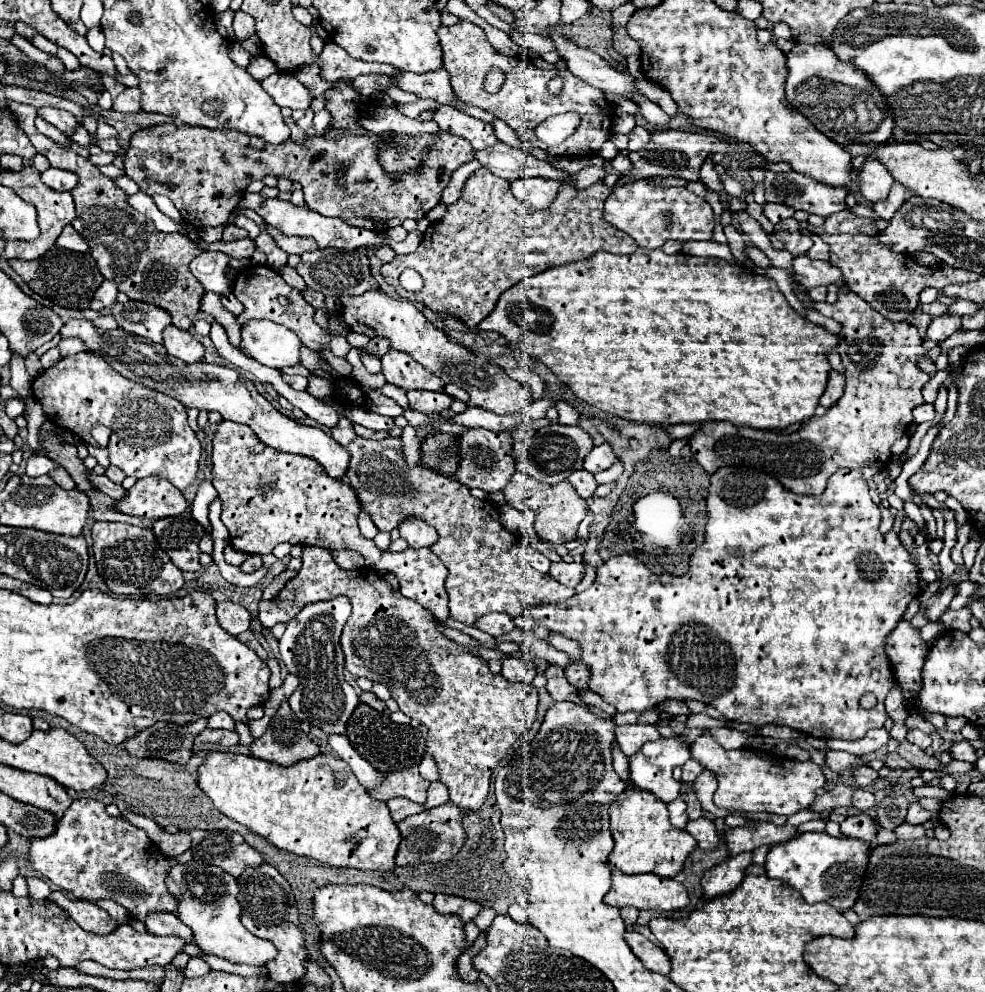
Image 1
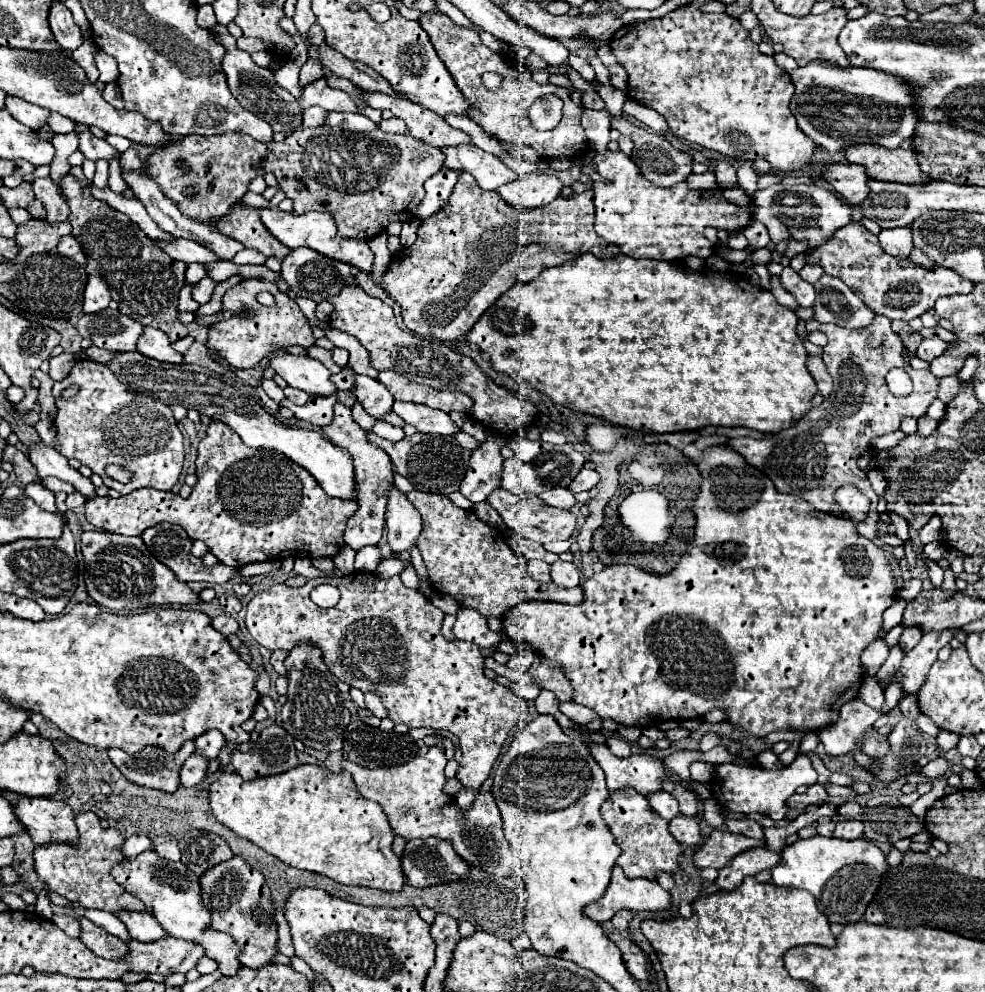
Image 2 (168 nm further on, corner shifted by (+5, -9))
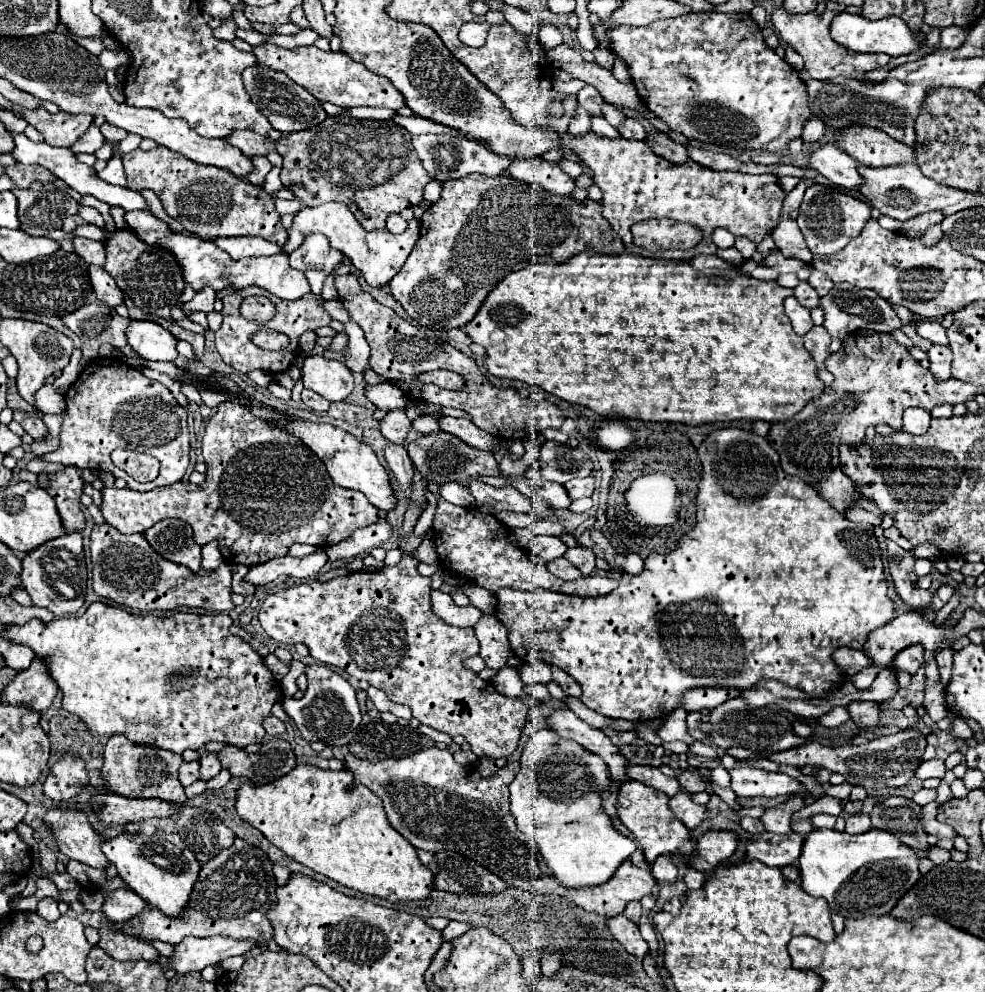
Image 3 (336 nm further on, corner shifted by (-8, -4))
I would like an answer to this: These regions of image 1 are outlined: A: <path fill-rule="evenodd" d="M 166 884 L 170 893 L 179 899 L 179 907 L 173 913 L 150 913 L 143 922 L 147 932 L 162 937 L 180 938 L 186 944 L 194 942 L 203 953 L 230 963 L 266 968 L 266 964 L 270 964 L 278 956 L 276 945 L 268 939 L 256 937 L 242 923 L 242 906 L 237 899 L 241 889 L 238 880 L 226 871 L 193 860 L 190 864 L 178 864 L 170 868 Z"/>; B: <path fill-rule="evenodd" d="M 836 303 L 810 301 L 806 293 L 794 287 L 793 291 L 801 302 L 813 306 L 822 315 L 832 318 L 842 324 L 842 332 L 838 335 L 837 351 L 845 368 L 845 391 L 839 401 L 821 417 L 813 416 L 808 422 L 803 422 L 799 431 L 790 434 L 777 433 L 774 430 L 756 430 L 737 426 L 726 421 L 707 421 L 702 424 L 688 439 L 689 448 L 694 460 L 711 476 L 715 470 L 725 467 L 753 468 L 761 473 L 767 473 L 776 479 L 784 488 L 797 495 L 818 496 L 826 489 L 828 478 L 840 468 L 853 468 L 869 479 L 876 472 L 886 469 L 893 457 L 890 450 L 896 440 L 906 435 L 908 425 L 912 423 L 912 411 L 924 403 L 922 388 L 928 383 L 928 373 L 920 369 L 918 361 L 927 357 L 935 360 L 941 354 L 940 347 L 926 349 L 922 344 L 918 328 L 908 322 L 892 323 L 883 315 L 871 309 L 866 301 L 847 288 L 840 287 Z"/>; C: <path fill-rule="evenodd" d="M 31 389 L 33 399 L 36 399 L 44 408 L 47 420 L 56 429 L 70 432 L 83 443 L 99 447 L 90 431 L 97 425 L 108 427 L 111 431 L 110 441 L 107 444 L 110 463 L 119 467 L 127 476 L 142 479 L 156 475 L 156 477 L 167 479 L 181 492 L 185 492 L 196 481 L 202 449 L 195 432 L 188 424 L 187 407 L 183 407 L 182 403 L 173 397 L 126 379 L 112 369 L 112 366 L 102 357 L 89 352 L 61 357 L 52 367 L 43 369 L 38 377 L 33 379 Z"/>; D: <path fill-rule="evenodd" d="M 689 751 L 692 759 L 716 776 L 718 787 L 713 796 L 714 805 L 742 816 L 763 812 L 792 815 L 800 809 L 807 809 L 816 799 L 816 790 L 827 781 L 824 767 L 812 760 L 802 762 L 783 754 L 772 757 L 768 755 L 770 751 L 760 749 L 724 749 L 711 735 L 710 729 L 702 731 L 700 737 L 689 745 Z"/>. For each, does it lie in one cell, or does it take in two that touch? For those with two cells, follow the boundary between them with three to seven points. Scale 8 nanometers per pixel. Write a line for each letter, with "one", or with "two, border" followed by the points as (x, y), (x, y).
A: two, border (177, 912), (176, 915), (192, 931), (193, 941)
B: one
C: one
D: one

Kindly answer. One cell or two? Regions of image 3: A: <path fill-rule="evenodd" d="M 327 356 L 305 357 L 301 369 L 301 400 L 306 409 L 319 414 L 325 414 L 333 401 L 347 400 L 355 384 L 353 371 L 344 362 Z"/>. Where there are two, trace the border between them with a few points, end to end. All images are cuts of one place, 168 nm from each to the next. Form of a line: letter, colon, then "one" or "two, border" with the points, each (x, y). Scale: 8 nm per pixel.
A: two, border (303, 388), (313, 390), (331, 401)

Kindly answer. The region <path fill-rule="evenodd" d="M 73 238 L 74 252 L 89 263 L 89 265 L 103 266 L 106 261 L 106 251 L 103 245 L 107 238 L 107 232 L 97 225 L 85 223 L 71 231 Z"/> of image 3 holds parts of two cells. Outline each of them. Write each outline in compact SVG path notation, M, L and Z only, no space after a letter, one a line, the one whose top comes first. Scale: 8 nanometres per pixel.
M85 223L84 225L79 225L71 231L72 237L85 237L86 239L92 239L93 241L101 241L107 238L107 232L100 229L97 225L92 225L90 223Z
M77 236L73 238L73 241L74 252L83 261L89 263L89 265L105 265L107 256L103 242Z

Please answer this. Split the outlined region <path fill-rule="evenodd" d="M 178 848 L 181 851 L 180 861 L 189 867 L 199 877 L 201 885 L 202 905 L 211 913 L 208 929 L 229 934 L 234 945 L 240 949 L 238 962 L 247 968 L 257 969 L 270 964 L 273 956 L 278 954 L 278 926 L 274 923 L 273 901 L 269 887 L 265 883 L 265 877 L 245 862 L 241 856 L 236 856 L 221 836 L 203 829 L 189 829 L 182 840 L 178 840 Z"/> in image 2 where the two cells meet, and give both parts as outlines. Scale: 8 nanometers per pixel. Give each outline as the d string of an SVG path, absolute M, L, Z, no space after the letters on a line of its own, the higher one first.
M189 829L182 840L178 840L180 861L197 877L217 863L233 858L233 851L221 836L203 829Z
M233 855L233 858L217 863L203 871L199 877L201 885L202 905L209 909L211 913L208 929L229 934L234 945L240 949L238 962L247 968L257 969L266 964L270 964L273 956L278 954L276 944L278 943L278 926L274 923L273 901L269 887L265 883L265 877L245 862L241 856Z

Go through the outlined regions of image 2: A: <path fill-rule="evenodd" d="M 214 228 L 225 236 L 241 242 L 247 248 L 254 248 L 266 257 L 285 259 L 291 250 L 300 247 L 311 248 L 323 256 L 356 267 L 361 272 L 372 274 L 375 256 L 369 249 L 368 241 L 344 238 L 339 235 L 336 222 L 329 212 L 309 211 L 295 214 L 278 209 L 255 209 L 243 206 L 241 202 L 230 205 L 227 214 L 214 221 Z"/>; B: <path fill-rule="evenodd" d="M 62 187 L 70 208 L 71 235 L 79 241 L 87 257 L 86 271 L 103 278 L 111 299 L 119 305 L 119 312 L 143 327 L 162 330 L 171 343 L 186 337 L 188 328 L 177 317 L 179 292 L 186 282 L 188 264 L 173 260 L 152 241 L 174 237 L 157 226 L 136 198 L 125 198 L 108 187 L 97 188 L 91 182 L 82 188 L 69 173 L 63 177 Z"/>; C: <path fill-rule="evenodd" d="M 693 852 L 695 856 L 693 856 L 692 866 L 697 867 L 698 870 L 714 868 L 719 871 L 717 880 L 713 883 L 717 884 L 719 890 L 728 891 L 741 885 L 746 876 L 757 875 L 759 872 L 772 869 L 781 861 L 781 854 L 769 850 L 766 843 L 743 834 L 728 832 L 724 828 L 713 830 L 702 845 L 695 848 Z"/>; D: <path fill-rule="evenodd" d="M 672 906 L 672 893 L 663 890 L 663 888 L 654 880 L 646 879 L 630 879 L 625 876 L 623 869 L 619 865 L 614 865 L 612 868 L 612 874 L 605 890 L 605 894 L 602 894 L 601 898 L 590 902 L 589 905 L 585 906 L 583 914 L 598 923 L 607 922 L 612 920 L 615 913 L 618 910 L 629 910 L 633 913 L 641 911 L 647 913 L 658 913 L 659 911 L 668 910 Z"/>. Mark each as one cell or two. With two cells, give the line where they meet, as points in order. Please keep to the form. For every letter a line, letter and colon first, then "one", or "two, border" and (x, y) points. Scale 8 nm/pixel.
A: two, border (258, 209), (260, 221), (264, 227), (278, 241), (281, 241), (291, 249)
B: two, border (92, 185), (89, 190), (94, 197), (124, 213), (145, 234), (152, 238)
C: two, border (765, 847), (751, 847), (743, 852), (738, 852), (717, 870)
D: one

